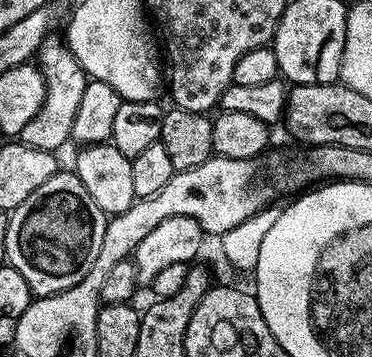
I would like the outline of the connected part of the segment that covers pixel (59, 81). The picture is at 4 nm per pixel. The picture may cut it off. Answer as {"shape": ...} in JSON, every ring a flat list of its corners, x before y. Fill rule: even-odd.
{"shape":[[53,34,42,42,38,53,38,67,42,78,46,82,46,98,38,114,22,126,18,140,19,143,30,146,34,150,46,150,47,152,59,153,64,143,72,140,74,130,74,114,78,114,78,105,82,103,82,93,86,91,89,75,85,72,78,58,68,49,63,39]]}

